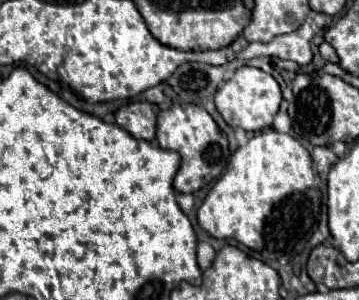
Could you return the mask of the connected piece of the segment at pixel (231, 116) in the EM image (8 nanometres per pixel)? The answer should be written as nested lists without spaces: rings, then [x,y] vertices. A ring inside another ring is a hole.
[[[248,65],[236,69],[236,73],[218,89],[218,93],[214,97],[216,109],[220,111],[224,121],[230,127],[242,127],[248,133],[270,127],[274,115],[278,113],[280,101],[282,101],[282,93],[280,93],[278,81],[272,75],[264,73],[262,69],[248,67]]]

